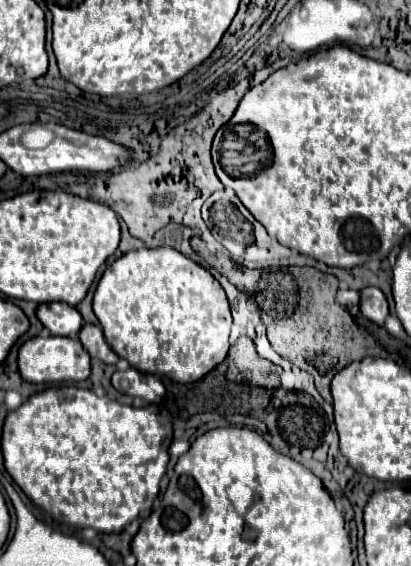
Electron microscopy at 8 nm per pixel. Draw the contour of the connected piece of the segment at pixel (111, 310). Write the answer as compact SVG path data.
M142 248L118 258L102 274L94 294L94 314L112 350L144 374L162 374L174 382L190 384L204 378L212 368L224 362L230 348L230 306L220 282L200 264L174 248Z

